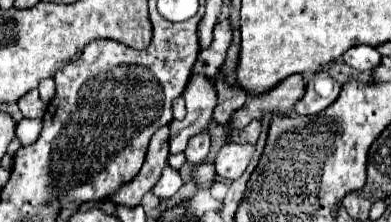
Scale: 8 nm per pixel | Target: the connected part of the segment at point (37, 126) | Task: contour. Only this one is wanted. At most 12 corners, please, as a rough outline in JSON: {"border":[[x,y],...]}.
{"border":[[22,119],[16,125],[16,137],[22,145],[38,139],[42,119]]}

